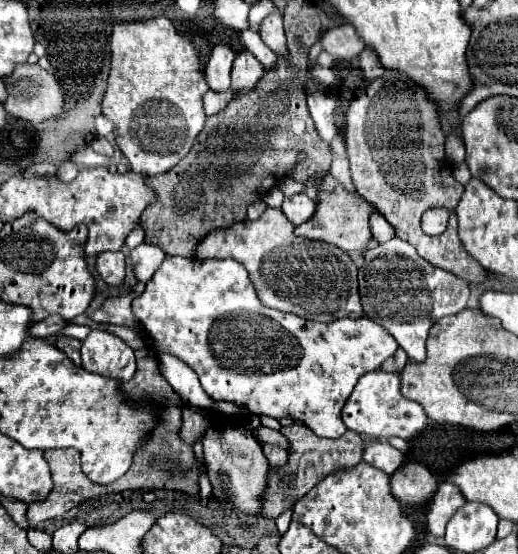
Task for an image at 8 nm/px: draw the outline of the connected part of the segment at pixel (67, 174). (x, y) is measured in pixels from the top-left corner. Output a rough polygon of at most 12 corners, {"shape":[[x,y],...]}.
{"shape":[[73,160],[61,162],[57,176],[63,182],[71,182],[79,168]]}

